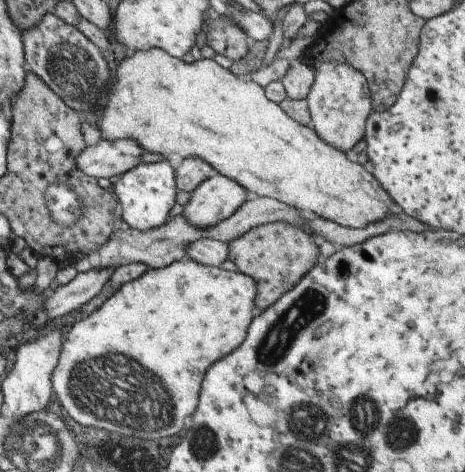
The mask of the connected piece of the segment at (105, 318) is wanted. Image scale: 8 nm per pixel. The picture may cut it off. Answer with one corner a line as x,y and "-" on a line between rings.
190,258
175,260
164,268
148,270
138,280
132,280
132,282
127,282
124,286
120,286
120,290
114,296
110,296
104,304
101,304
98,310
88,314
88,316
78,320
78,322
74,322
74,326
70,328
66,340
63,339
58,364
51,376
52,388
56,392
58,402
62,404
65,413
70,415
76,422
84,426
108,430
108,432
118,432
118,434
124,436
140,434
137,437
142,438
144,436
144,439
148,439
148,436
156,436
156,434
168,436
168,434
180,432
184,428
184,418
194,414
196,408
198,408
198,397
200,396
200,389
202,382
204,382
206,370
214,362
218,362
220,358
224,358
230,352
234,352
246,340
248,328
250,328
250,324
254,320
256,292
258,290
256,290
254,278
250,278
250,276
238,271
226,271
219,267
204,266
204,264
198,264
198,262
194,262

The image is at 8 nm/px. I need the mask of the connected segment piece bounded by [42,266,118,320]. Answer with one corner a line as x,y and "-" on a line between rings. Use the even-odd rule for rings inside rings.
114,266
114,268
90,269
85,273
78,273
71,282
68,282
68,284
59,286
59,288
56,288
54,291
47,291
46,300
44,300
44,304
42,304
46,316
56,320
56,318
60,318
69,312
72,312
72,310
82,307
87,302
90,302
92,298
100,294
100,291
104,288
104,284
108,282
108,278
114,274
116,268
118,268
118,266

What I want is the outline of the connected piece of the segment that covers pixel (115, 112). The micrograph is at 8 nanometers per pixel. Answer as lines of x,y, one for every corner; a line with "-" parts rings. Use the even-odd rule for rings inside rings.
159,48
130,52
127,58
120,62
120,65
116,70
116,76
114,76
111,81
111,89
110,92
108,92
108,98
101,106
101,109
103,109
103,114
102,118
98,120
97,126
100,128
100,132
102,132
102,138
106,140
132,138
132,140
136,140
144,150
162,154
174,168
178,168
178,165
183,160
186,160
186,158
200,157
212,166
215,173
232,178
232,180
236,180
240,186
244,186
251,197
272,197
292,207
301,209
302,212
308,215
322,217
326,220
335,222
340,226
354,228
354,230
357,228
364,228
364,226
374,224
374,222
380,222
380,220
384,220
388,214
392,214
389,206
394,203
394,200
390,198
390,194
388,194
388,192
382,188
382,185
379,184
378,180
374,178
374,174
360,163
350,161
346,157
345,152
336,150
336,148
332,148
330,144
326,144
326,142
314,132
314,129
308,128
307,126
292,120
292,118
282,110
282,107
279,104
272,102
272,100
267,97
264,88
260,86
260,84
256,84
254,80
249,78
241,79
240,77
237,77
231,69
222,67
214,59
198,59
192,63
186,63

